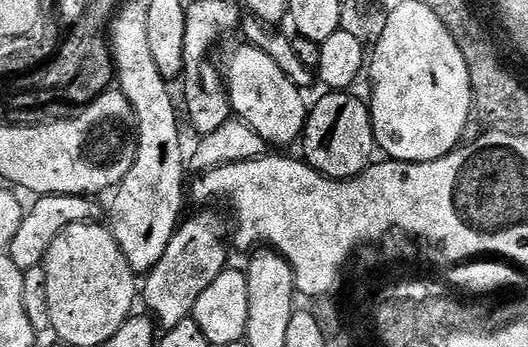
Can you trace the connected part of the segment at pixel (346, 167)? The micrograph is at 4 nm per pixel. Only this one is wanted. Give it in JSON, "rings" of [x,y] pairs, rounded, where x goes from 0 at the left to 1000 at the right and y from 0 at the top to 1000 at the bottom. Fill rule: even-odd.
{"rings":[[[621,262],[598,291],[583,317],[583,337],[576,346],[576,378],[572,386],[572,421],[576,441],[572,461],[589,487],[602,493],[612,510],[623,510],[627,522],[661,522],[665,510],[676,510],[686,493],[693,493],[706,473],[708,450],[716,421],[712,392],[705,375],[705,320],[695,300],[689,303],[672,280],[667,262]]]}

